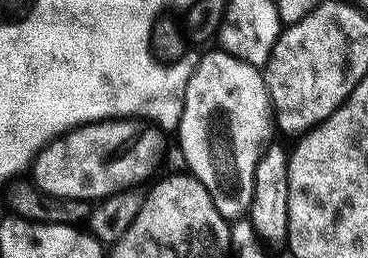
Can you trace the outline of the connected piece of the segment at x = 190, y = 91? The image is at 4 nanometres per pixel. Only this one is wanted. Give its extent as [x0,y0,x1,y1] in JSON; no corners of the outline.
[176,48,272,220]

